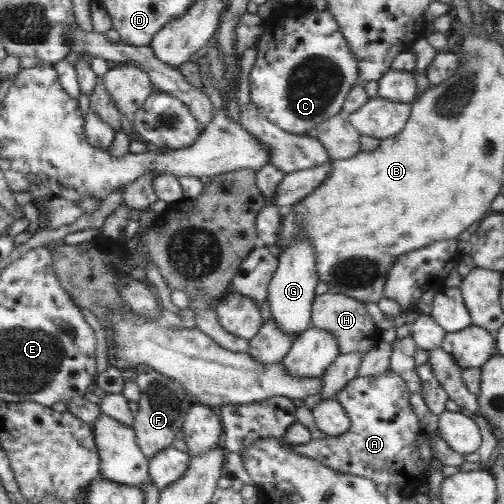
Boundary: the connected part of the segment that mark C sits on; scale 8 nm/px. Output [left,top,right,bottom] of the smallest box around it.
[249,5,360,159]

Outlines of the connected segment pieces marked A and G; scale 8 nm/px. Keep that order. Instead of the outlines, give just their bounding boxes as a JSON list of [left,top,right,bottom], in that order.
[[284,369,429,498],[268,240,318,338]]

